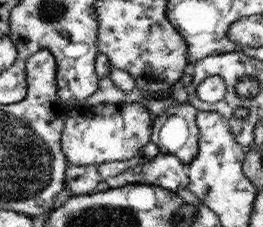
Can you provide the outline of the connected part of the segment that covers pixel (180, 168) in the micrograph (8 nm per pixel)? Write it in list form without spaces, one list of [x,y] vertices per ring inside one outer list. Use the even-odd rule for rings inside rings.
[[[169,154],[157,155],[152,161],[139,165],[103,181],[104,188],[121,188],[129,184],[145,184],[173,190],[189,185],[188,165]]]

